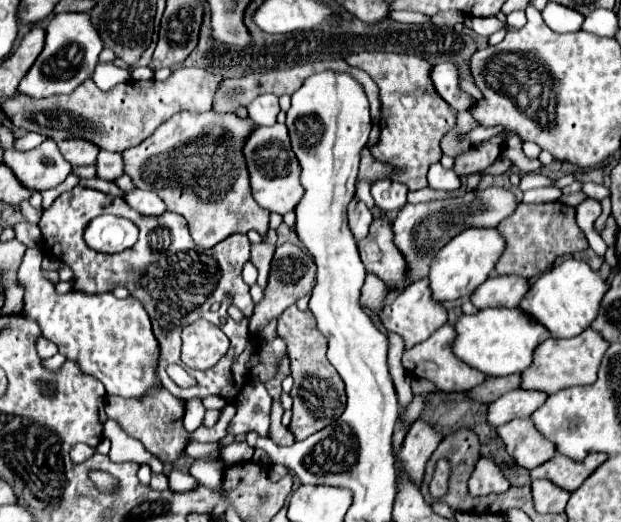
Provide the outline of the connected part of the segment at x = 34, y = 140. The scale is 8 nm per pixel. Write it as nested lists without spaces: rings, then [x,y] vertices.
[[[26,133],[24,137],[20,137],[16,141],[16,149],[18,151],[28,151],[28,149],[34,149],[38,147],[40,143],[44,143],[48,137],[46,135],[40,135],[40,133]]]

